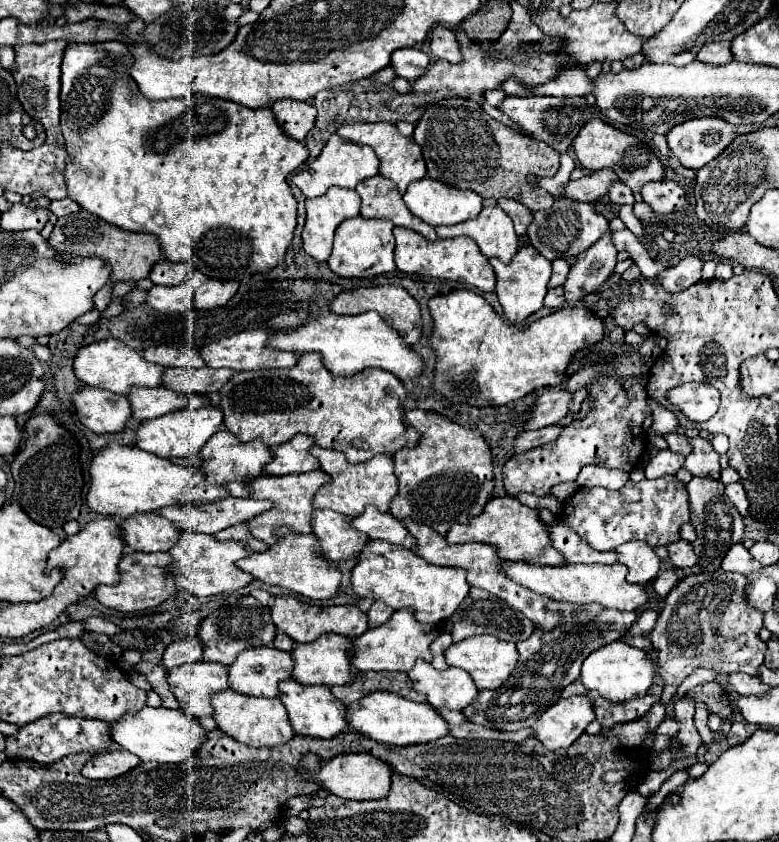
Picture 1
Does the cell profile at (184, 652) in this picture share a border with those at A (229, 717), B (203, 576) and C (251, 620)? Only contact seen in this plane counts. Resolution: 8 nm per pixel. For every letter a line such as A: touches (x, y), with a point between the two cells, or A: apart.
A: apart
B: apart
C: touches (201, 645)

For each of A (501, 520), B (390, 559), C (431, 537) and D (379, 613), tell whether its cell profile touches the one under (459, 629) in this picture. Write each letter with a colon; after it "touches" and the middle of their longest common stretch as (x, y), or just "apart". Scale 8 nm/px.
A: apart
B: touches (460, 603)
C: touches (507, 603)
D: apart

